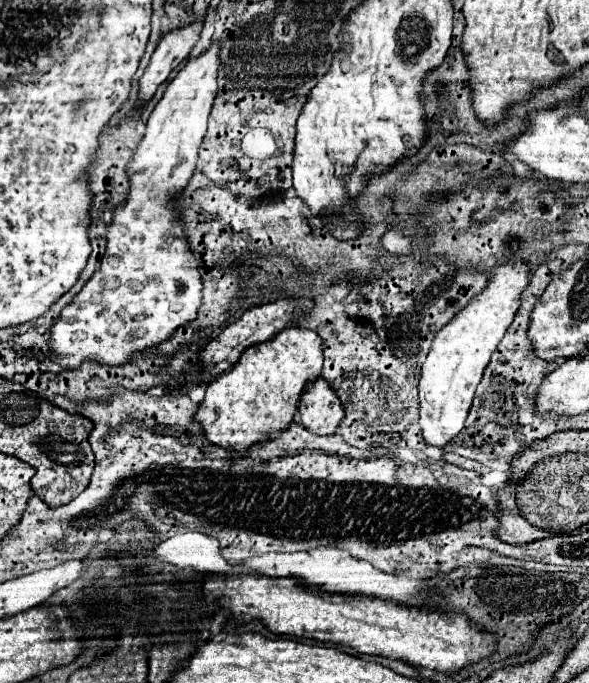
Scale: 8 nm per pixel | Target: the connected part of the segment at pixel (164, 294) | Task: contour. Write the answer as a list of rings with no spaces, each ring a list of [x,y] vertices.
[[[212,41],[208,49],[196,57],[188,57],[186,65],[168,83],[162,99],[148,117],[144,139],[140,141],[128,165],[130,197],[126,205],[116,207],[114,221],[106,233],[108,245],[100,271],[90,277],[72,305],[60,313],[60,319],[50,329],[50,351],[56,355],[54,359],[62,365],[62,369],[74,369],[86,359],[94,359],[104,365],[122,365],[132,357],[134,351],[162,343],[174,329],[196,317],[196,311],[202,303],[202,283],[200,273],[196,271],[200,263],[188,251],[188,241],[178,223],[178,215],[172,211],[172,199],[186,187],[192,173],[196,171],[198,147],[206,135],[206,121],[218,91],[216,77],[220,51],[222,41]]]

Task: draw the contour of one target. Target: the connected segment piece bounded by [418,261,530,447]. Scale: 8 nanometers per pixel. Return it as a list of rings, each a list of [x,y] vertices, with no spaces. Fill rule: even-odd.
[[[524,263],[500,265],[494,277],[446,327],[434,337],[432,349],[422,365],[420,377],[420,427],[428,445],[442,447],[464,427],[474,391],[490,361],[492,351],[504,337],[520,305],[520,293],[528,285],[530,273]]]

